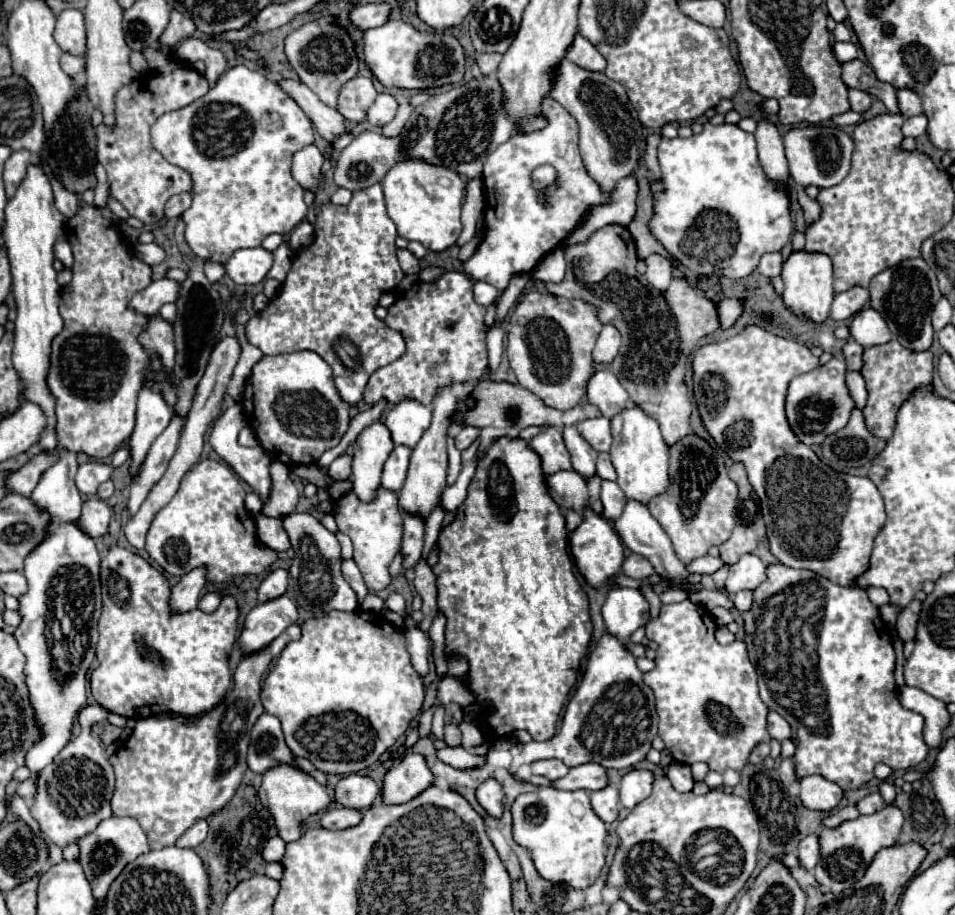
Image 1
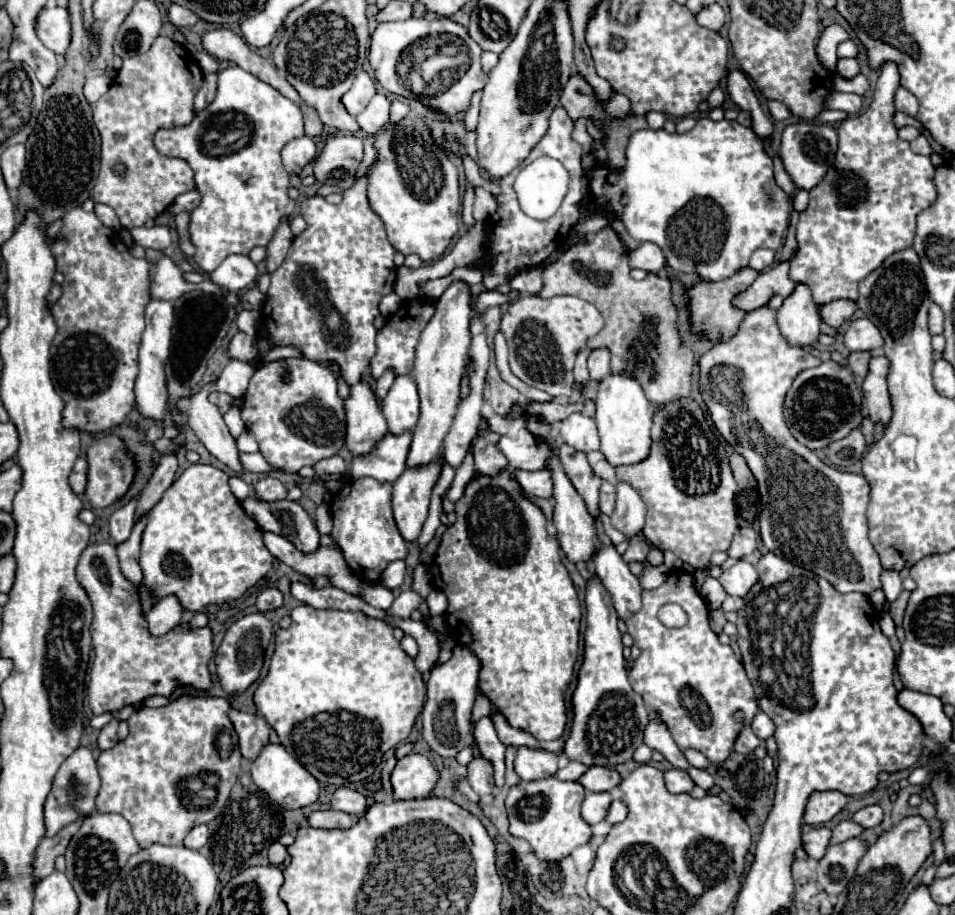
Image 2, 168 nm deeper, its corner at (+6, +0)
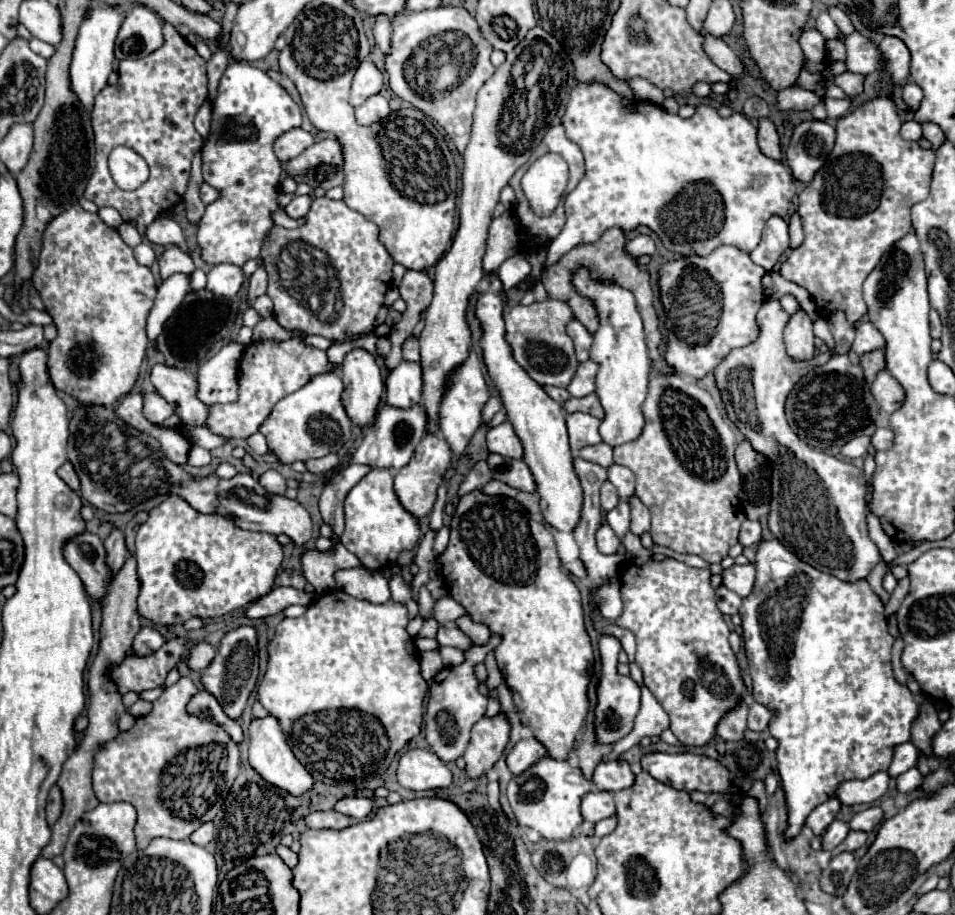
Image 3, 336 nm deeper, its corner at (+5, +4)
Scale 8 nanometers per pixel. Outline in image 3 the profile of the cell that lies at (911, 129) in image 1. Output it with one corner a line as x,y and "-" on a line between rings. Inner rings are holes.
908,120
908,122
902,124
900,134
902,134
904,140
920,140
922,138
922,124
918,124
914,120

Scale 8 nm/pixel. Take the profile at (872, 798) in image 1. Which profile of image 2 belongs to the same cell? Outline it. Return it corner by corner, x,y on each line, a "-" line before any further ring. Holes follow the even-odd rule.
877,804
865,806
865,808
861,808
859,812
855,812
851,820
857,822
857,824
861,824
863,828
875,828
875,826
881,824
881,820
883,820
883,810
881,810
881,806
877,806

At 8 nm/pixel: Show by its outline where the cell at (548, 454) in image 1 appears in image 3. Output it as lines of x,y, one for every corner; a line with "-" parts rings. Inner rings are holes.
508,420
502,422
500,426
490,428
488,434
486,434
486,440
488,440
488,450
490,452
496,452
496,454
506,456
506,458
516,458
516,460
524,458
522,442
516,436
516,432
514,432
514,428

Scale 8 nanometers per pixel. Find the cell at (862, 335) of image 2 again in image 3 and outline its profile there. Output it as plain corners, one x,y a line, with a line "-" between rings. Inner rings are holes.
858,322
856,324
856,338
852,344
852,350
856,354
866,354
870,350
878,350
884,344
886,342
884,342
882,334
876,330
876,326
872,322

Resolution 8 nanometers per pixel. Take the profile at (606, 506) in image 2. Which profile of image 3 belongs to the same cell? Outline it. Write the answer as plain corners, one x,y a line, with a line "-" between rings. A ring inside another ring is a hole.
608,480
602,484
602,490
600,490
600,502
602,502
602,508
604,508
606,512
610,512
610,510
618,504
618,494
616,494
614,486
612,486

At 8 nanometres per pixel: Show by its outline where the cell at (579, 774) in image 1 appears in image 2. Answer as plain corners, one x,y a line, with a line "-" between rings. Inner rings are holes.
591,766
581,778
579,782
583,784
585,790
589,792
607,792
611,788
615,788
621,782
621,776
617,770
607,768
607,766

